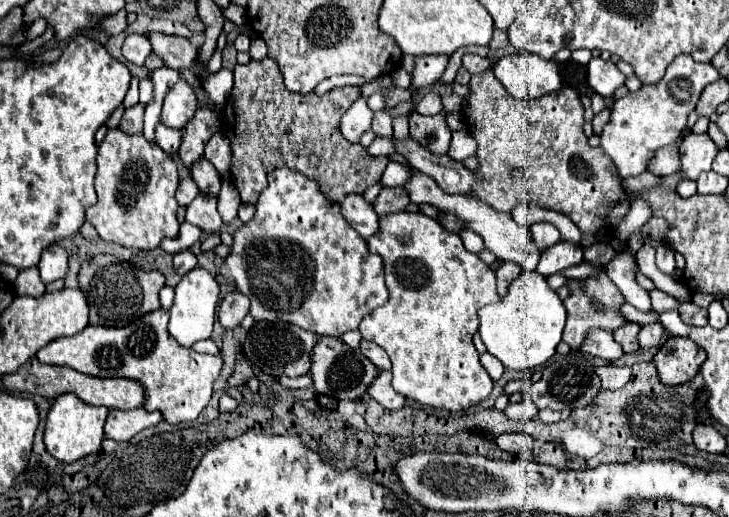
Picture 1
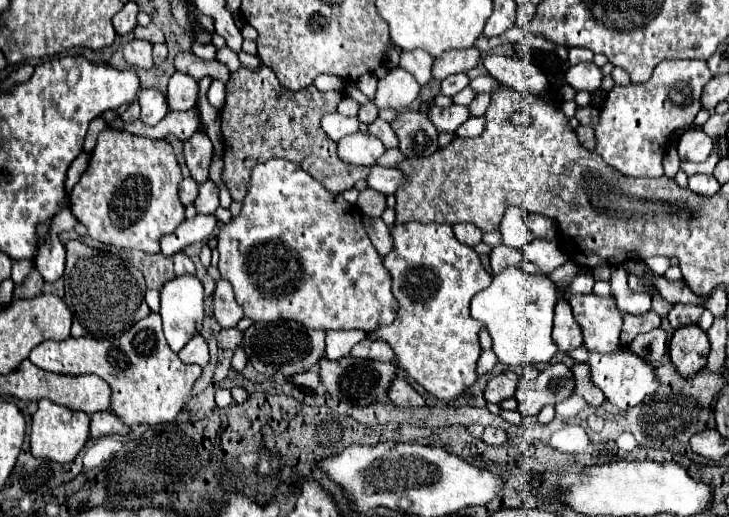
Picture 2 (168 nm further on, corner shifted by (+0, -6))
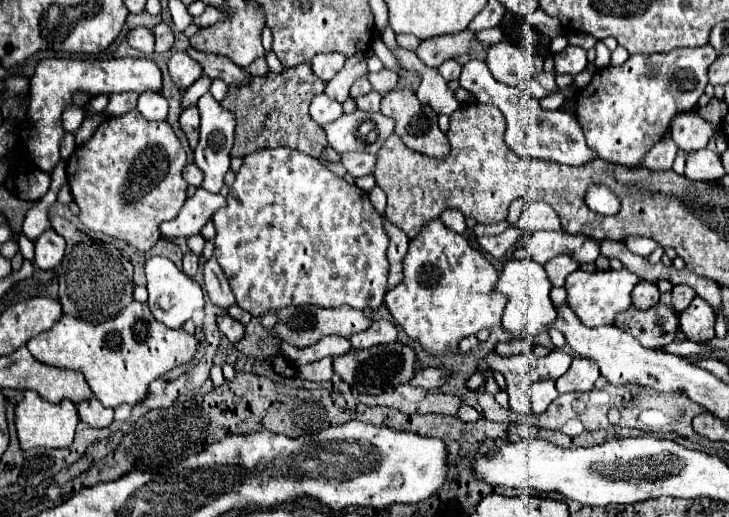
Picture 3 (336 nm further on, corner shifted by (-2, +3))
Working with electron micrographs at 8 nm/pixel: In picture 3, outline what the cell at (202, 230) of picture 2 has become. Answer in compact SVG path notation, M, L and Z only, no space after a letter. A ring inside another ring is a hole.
M201 187L197 193L183 205L179 217L175 221L165 221L159 225L161 239L175 239L175 237L191 237L197 235L203 225L215 215L217 209L227 205L227 201L217 193L207 193Z

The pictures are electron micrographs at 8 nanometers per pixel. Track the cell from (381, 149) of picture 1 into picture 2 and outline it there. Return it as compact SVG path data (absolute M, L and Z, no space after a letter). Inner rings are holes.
M349 134L337 142L337 156L355 166L373 166L379 156L383 156L385 146L379 138L373 138L371 134Z

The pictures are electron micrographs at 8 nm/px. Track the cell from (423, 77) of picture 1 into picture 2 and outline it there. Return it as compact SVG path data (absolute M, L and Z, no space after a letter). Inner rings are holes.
M403 50L401 52L399 66L411 72L421 86L425 86L431 80L431 64L433 64L433 56L427 54L425 50L411 50L411 52Z

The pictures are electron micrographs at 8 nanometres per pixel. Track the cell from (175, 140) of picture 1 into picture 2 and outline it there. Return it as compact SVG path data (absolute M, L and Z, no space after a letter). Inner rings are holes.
M191 108L189 112L169 112L161 124L153 128L147 126L147 130L141 130L141 134L151 138L167 138L169 134L173 134L181 142L185 142L187 138L191 138L197 126L199 126L199 112Z

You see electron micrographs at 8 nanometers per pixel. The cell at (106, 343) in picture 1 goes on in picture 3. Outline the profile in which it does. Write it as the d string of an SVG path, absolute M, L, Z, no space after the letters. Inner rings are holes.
M131 303L123 313L115 315L105 323L87 323L69 315L63 315L59 325L33 337L27 343L31 355L53 367L83 371L93 395L105 407L139 405L149 395L153 381L175 369L177 365L189 363L197 353L197 339L183 329L167 329L161 321L151 315L147 303Z

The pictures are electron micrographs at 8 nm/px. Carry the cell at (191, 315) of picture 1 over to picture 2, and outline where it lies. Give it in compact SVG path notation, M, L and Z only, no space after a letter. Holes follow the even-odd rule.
M189 274L175 276L173 280L163 284L163 288L159 290L159 296L161 296L159 314L161 314L161 320L163 320L165 338L171 346L171 350L179 352L195 334L201 332L201 324L203 324L203 316L205 316L205 310L203 310L203 284L197 276L189 276Z

